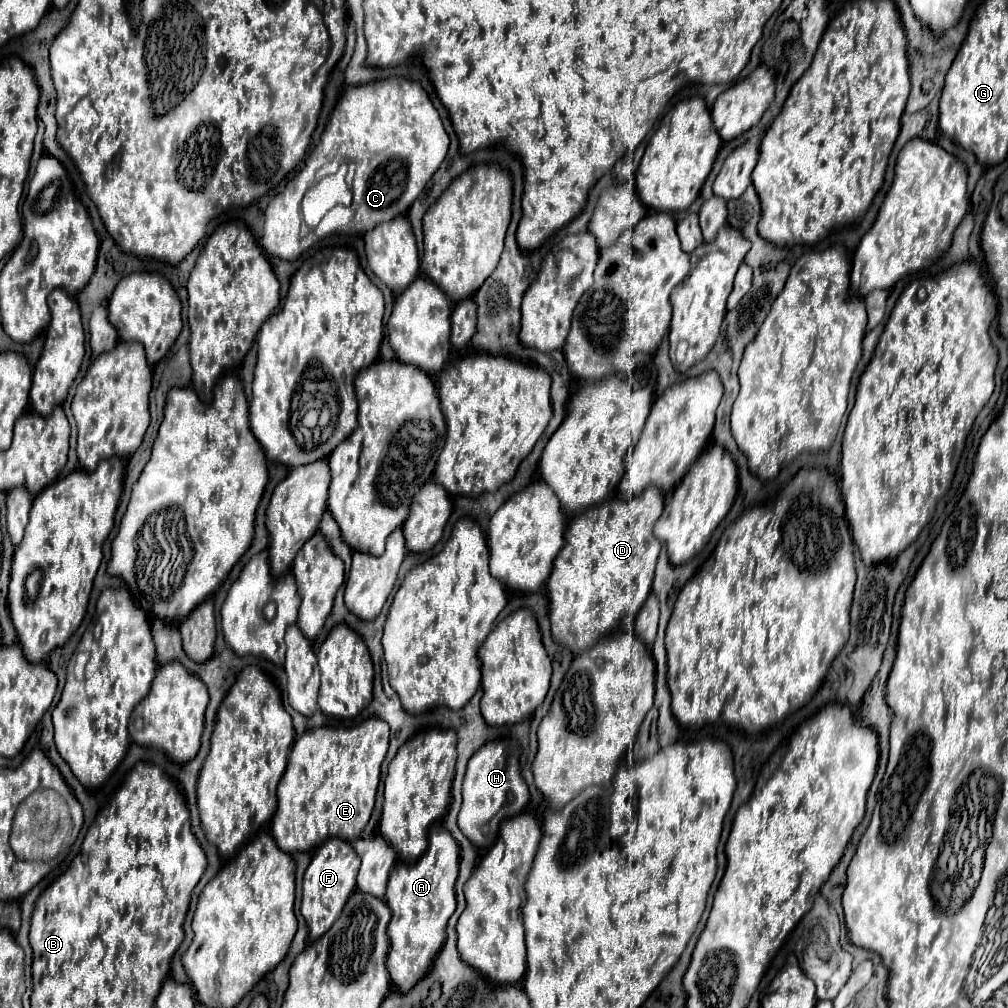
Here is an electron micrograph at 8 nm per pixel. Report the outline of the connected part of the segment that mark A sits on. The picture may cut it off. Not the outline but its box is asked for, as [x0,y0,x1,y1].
[385,826,459,992]

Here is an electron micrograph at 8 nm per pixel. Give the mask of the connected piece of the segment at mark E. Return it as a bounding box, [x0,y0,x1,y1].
[273,716,389,854]

